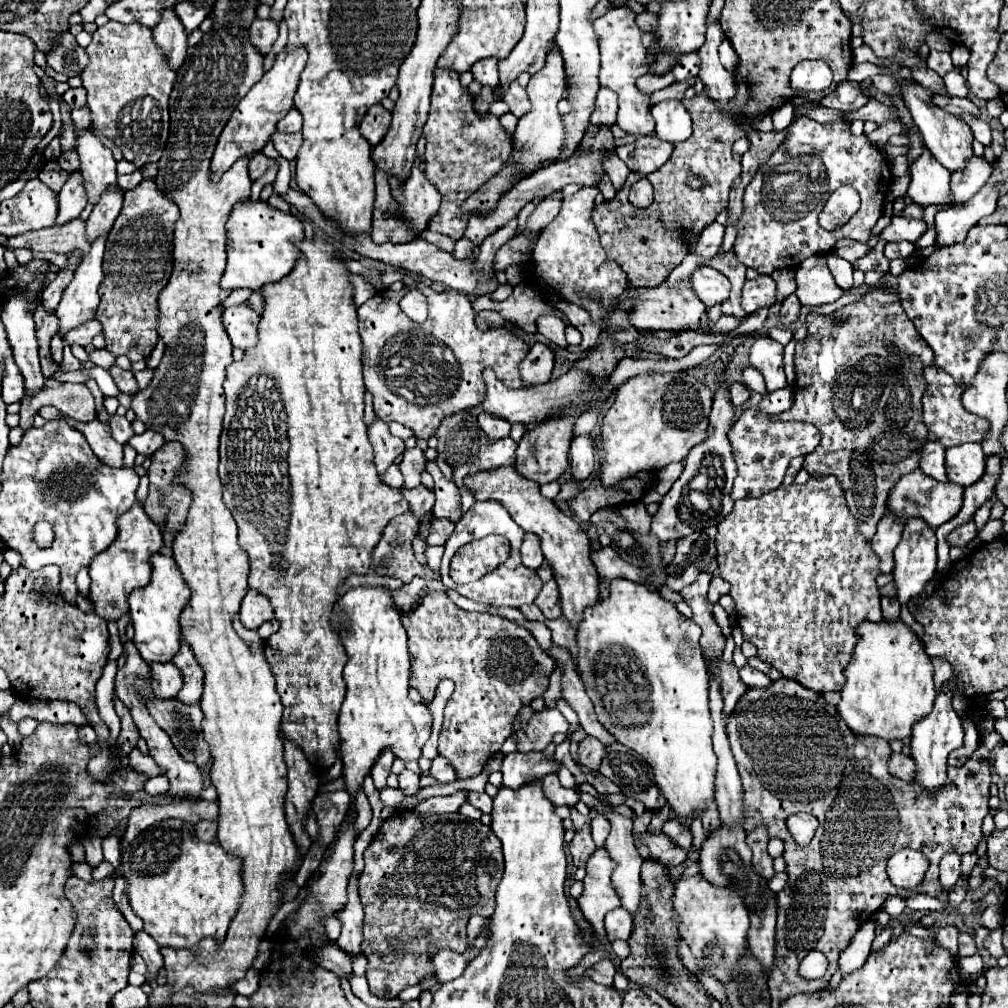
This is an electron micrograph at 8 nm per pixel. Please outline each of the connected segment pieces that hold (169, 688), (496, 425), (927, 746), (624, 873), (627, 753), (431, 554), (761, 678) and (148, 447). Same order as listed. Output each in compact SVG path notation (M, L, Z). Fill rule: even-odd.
M154 663L152 665L152 689L156 697L170 699L182 689L182 675L174 663Z
M478 413L478 423L492 441L502 439L504 435L510 435L510 429L512 429L510 421L502 421L502 417L490 417L490 413Z
M944 685L936 697L934 709L928 717L924 717L918 725L912 729L912 741L910 741L910 757L916 763L916 775L914 781L926 789L926 791L936 791L946 785L946 769L948 769L948 755L950 751L958 749L964 739L964 729L962 729L962 719L952 707L952 695L950 689Z
M610 815L606 819L610 821L612 831L604 847L608 849L610 857L616 861L612 883L622 899L622 907L634 915L640 903L640 885L642 885L640 867L644 859L636 853L636 847L634 847L632 819L622 817L622 815Z
M620 743L606 747L600 773L608 777L616 787L620 787L626 797L642 801L648 809L660 809L666 803L654 783L650 765L638 753Z
M426 543L426 549L424 549L424 555L426 555L426 561L430 565L430 569L434 573L440 571L440 559L442 559L442 553L444 553L444 547L432 547Z
M744 665L738 673L740 673L740 679L742 679L748 687L768 687L768 685L772 683L772 681L768 679L768 675L752 669L750 665Z
M146 431L142 435L134 435L130 441L128 441L138 453L142 455L152 455L156 449L160 449L164 445L164 437L162 433L156 433L156 431Z

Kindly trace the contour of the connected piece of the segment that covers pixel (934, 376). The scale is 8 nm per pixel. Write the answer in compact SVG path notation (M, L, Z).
M934 363L926 365L924 379L926 379L926 393L922 397L922 411L924 411L924 423L930 433L930 441L938 441L946 449L966 441L980 443L982 437L986 437L986 429L990 429L990 423L984 417L974 417L974 413L966 413L960 401L964 393L962 385L956 385L956 381L948 373L942 373L942 369L938 369L938 365Z

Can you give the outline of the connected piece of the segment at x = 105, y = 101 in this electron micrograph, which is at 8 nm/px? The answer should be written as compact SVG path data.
M108 21L96 29L86 53L90 63L80 77L88 93L92 123L112 139L122 149L124 159L138 169L158 161L168 139L168 97L176 73L160 55L152 31L140 23L122 25Z

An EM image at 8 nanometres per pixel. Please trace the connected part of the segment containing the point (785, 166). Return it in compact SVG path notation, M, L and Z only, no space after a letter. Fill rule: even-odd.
M798 117L796 121L788 125L782 145L776 149L776 153L772 153L772 157L764 165L758 167L754 179L746 187L744 215L738 223L738 237L734 243L734 253L738 261L742 261L750 269L756 269L758 273L770 275L776 269L784 269L784 267L794 269L810 255L830 253L834 249L834 243L842 237L854 239L858 243L866 243L872 227L882 215L882 205L890 187L890 179L892 179L892 173L890 173L888 161L882 157L882 153L876 147L872 147L866 135L860 135L860 137L852 135L848 121L816 123L806 117ZM840 185L854 187L862 197L862 207L844 227L836 231L824 231L818 225L818 215L826 199L830 197L830 193L838 189Z

